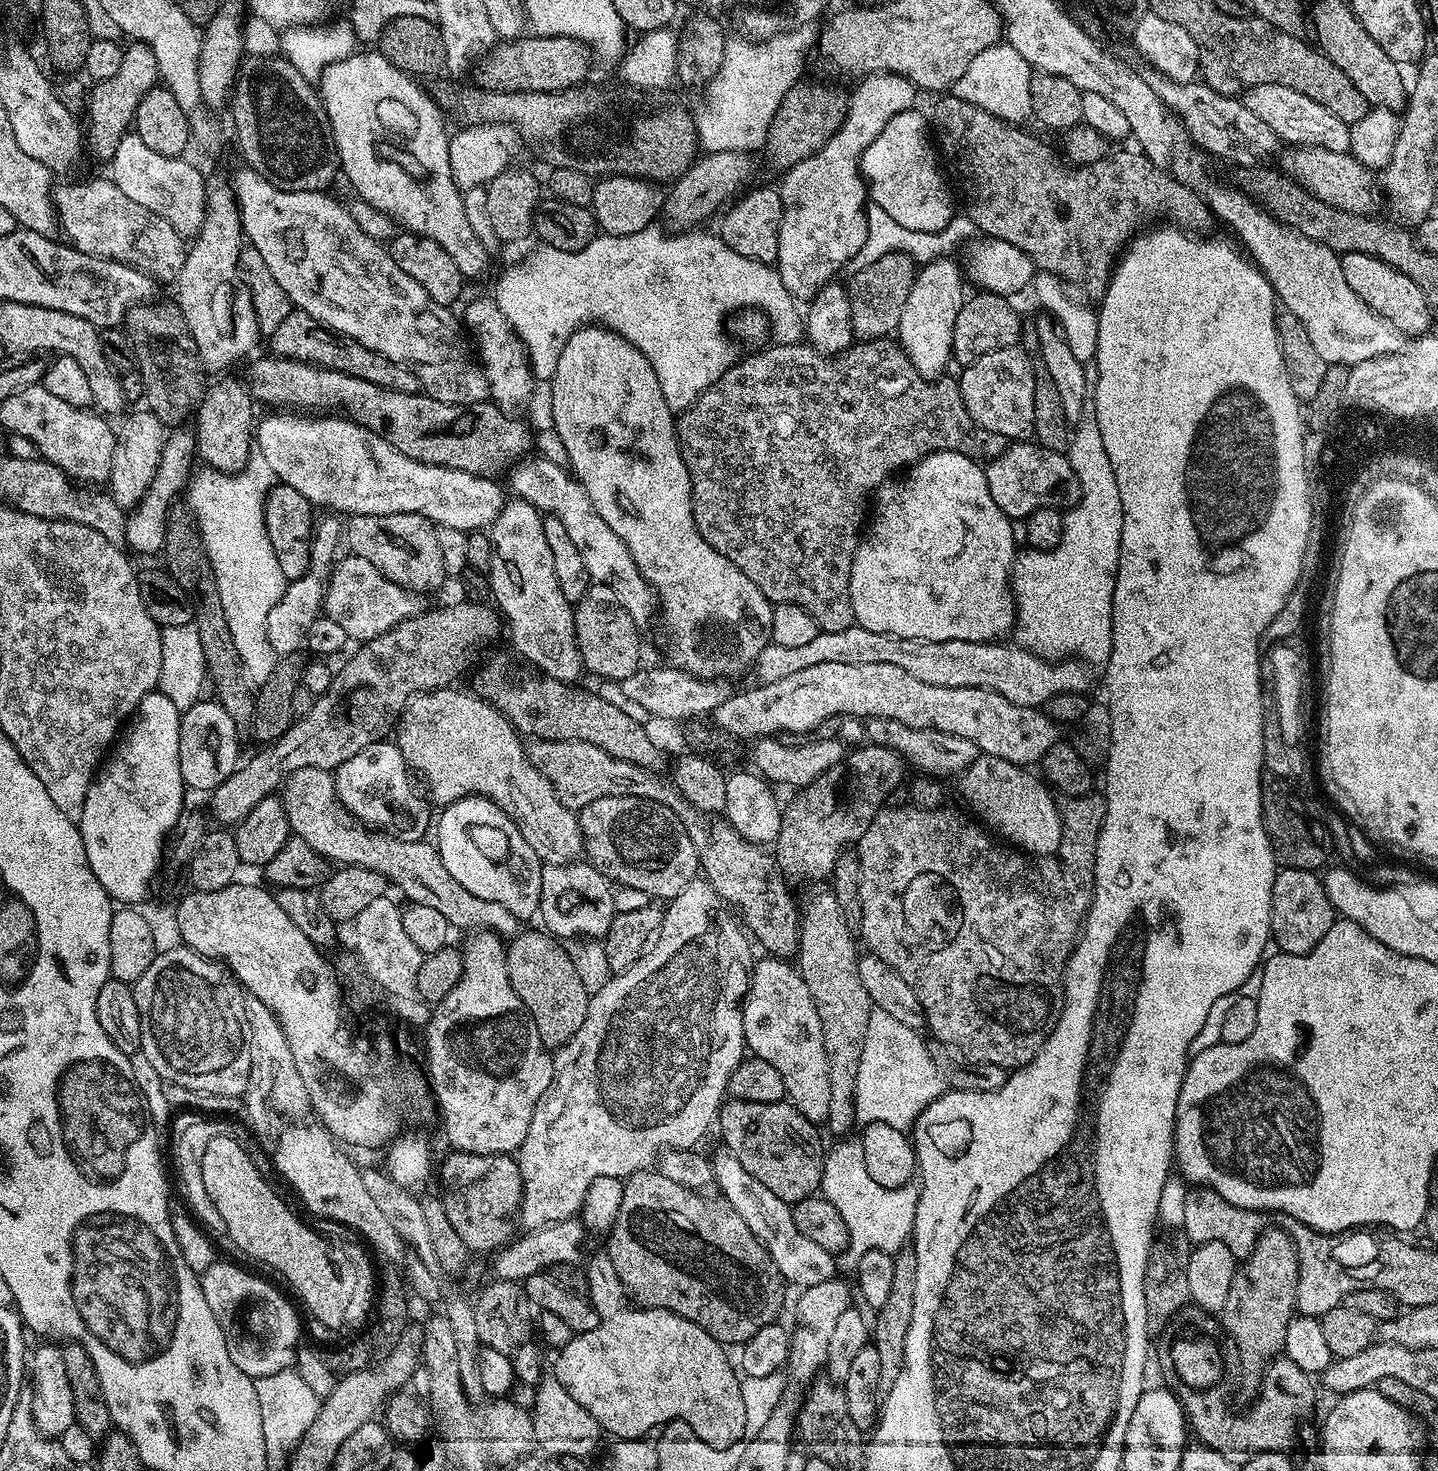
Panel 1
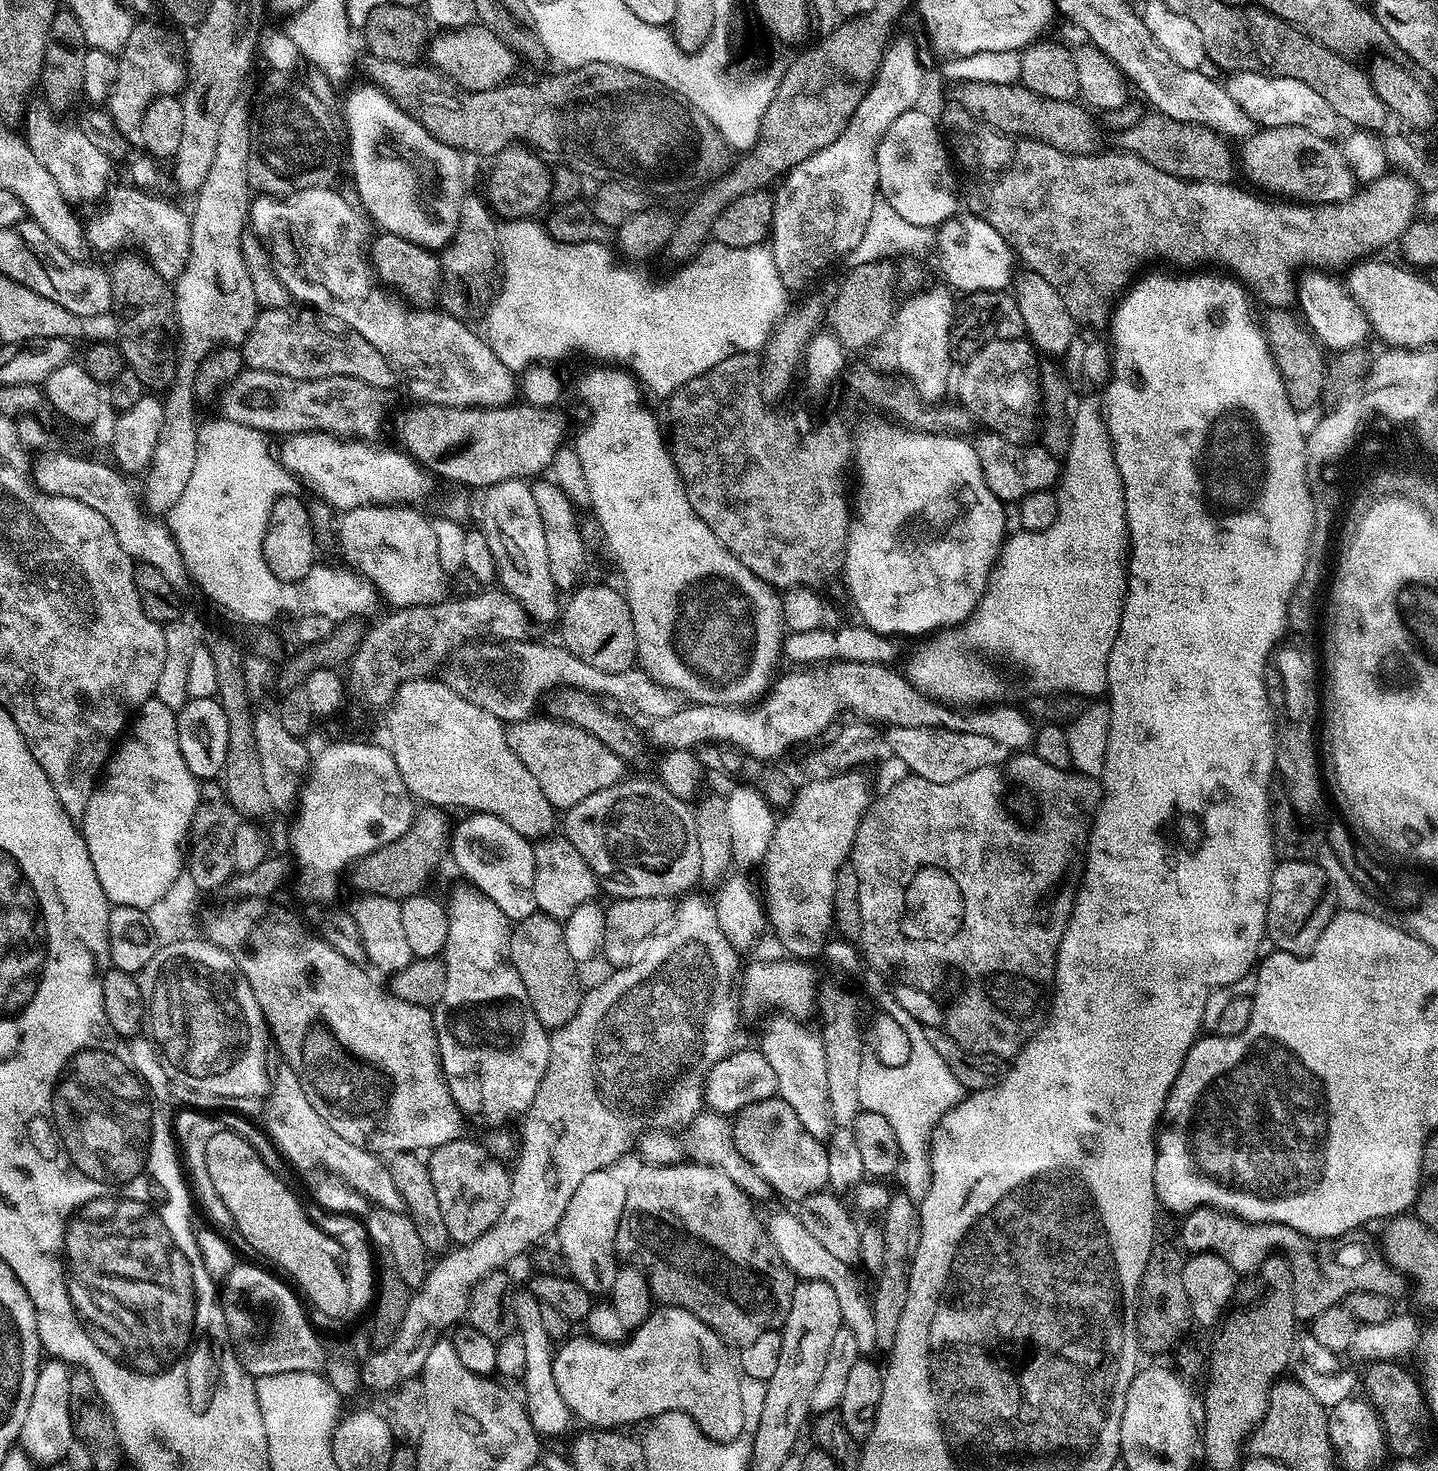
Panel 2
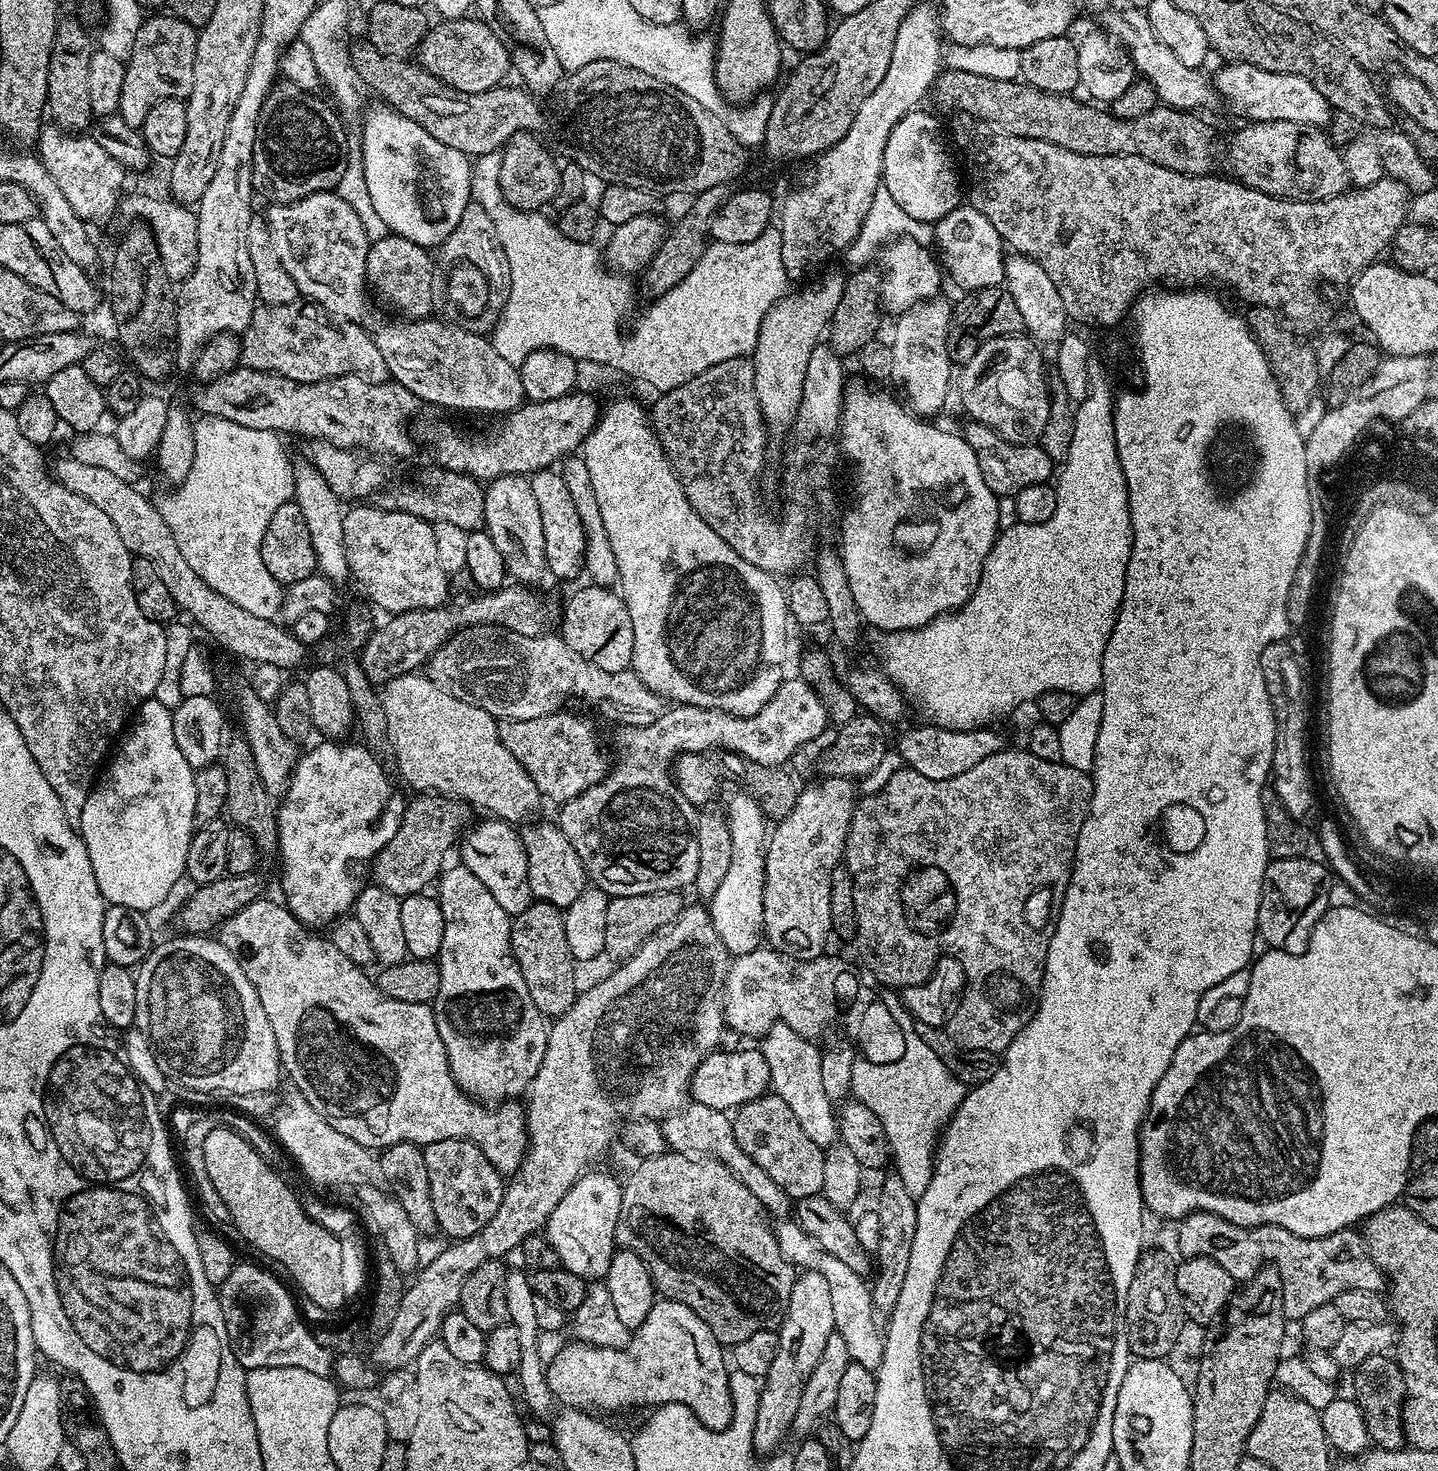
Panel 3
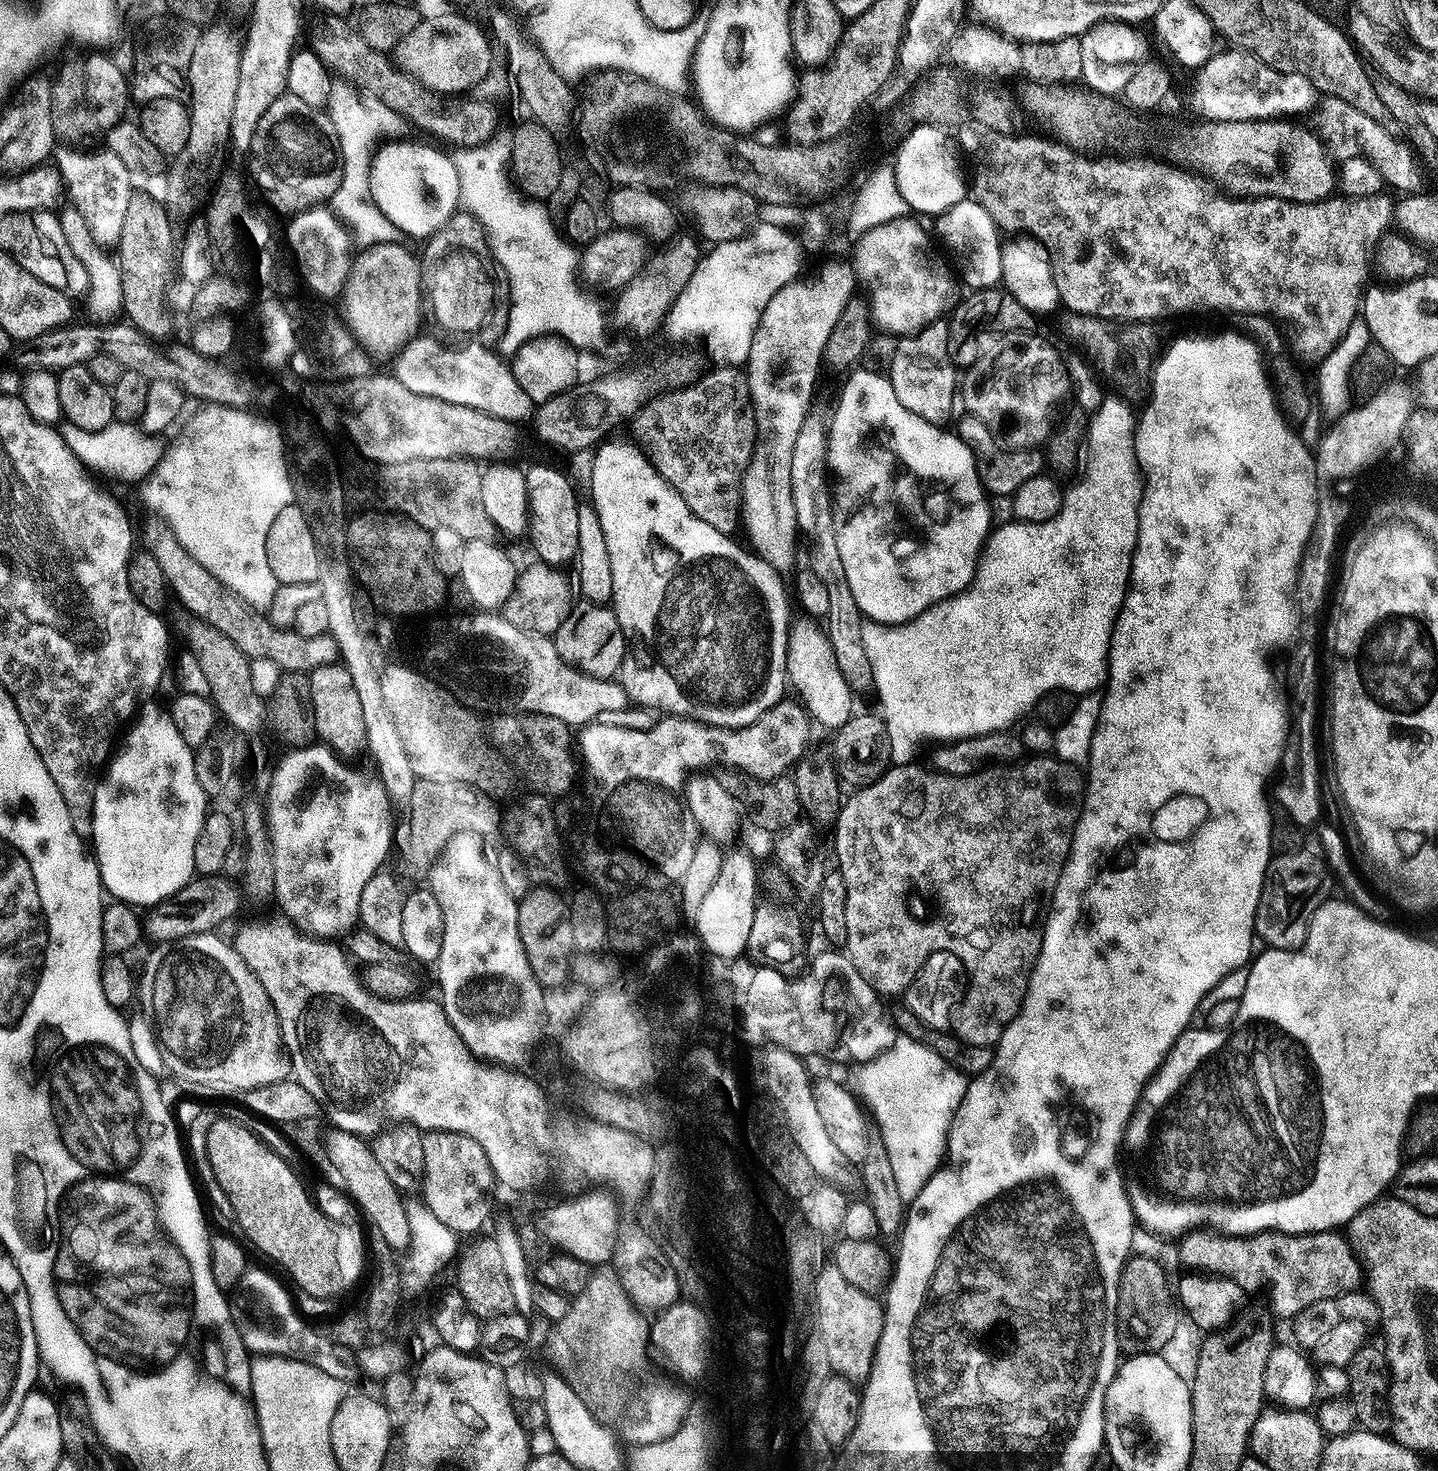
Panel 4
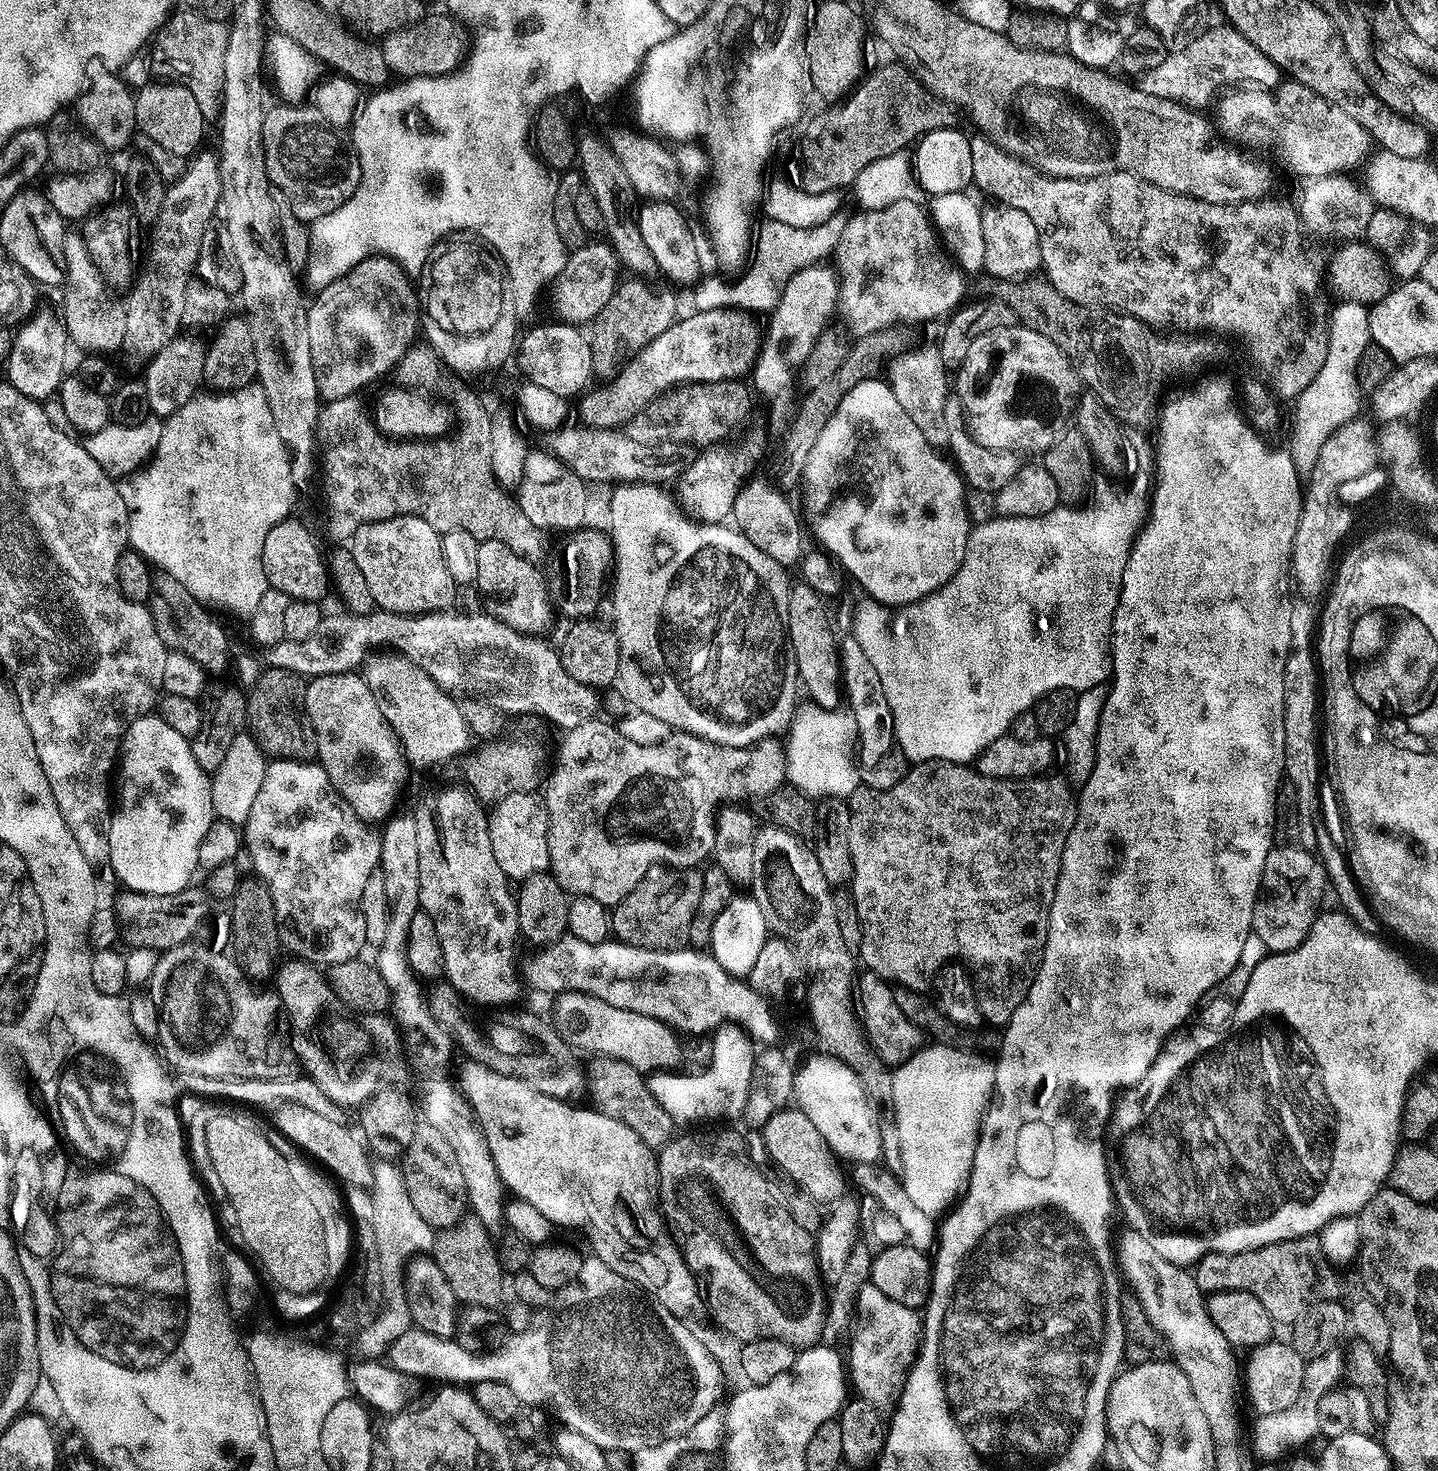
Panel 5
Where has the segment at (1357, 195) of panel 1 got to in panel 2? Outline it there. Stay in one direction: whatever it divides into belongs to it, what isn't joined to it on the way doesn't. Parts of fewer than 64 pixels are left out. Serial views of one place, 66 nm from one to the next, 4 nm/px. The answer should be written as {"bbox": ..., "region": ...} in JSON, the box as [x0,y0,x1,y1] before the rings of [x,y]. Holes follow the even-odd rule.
{"bbox":[1243,126,1358,206],"region":[[[1296,126],[1264,128],[1243,143],[1244,168],[1254,183],[1272,192],[1282,192],[1296,200],[1309,200],[1312,206],[1342,204],[1356,195],[1358,181],[1346,162],[1343,147],[1332,143],[1336,142],[1329,137]]]}

